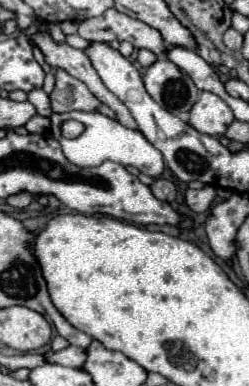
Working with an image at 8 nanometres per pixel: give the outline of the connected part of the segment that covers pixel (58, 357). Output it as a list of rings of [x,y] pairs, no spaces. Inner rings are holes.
[[[69,346],[61,352],[53,352],[53,350],[47,352],[47,362],[55,362],[55,364],[61,364],[61,366],[81,368],[85,360],[87,360],[87,352],[83,348],[77,348],[77,346]]]

